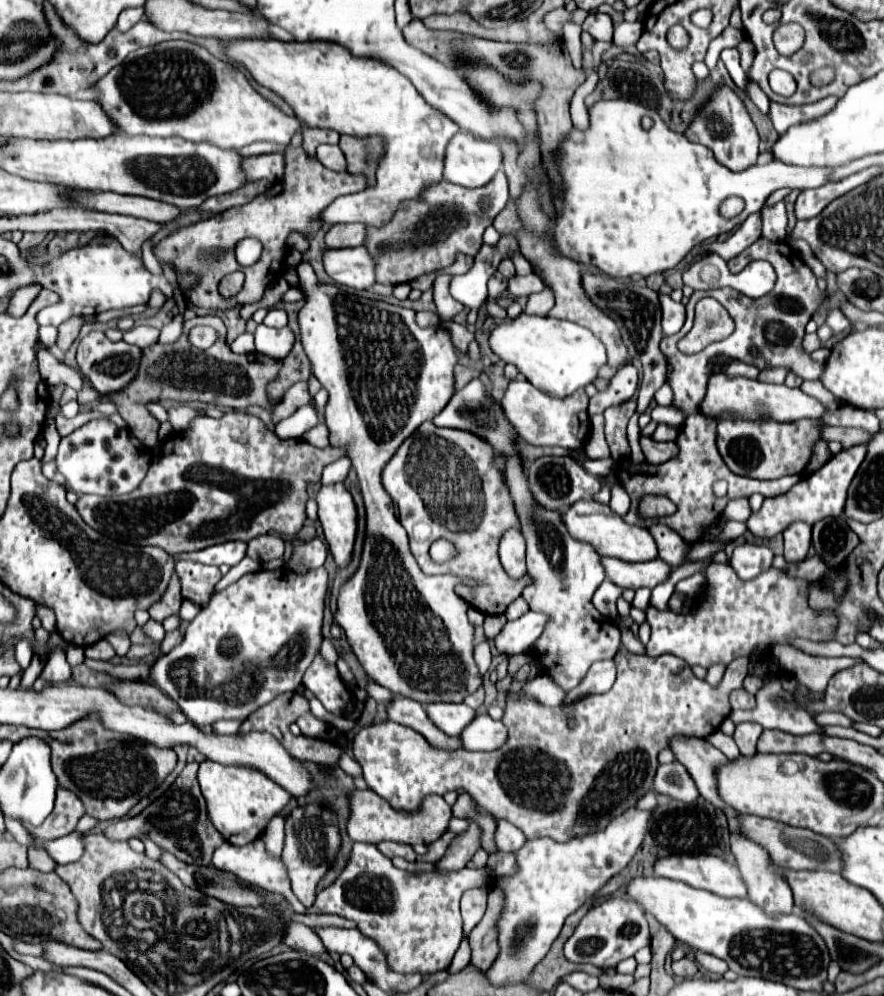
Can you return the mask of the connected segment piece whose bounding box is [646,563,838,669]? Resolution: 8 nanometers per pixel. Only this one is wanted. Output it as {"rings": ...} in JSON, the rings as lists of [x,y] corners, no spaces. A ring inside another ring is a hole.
{"rings":[[[712,563],[706,571],[706,589],[702,595],[698,595],[696,601],[696,611],[688,615],[674,615],[674,613],[664,613],[664,617],[646,617],[652,635],[646,645],[648,655],[658,657],[662,653],[672,653],[684,659],[690,667],[700,665],[704,669],[722,663],[728,665],[736,657],[750,657],[758,647],[774,647],[774,645],[788,645],[788,641],[802,637],[810,639],[816,643],[826,643],[834,641],[836,629],[838,629],[838,615],[834,611],[814,611],[808,605],[806,589],[808,581],[800,579],[788,571],[770,567],[770,571],[764,571],[758,575],[758,579],[742,581],[738,579],[736,571],[728,563]]]}

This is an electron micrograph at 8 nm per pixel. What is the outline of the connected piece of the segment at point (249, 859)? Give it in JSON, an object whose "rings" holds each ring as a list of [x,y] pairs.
{"rings":[[[256,839],[254,843],[250,843],[250,845],[246,845],[246,847],[234,847],[232,843],[226,843],[226,841],[224,841],[224,843],[214,851],[212,863],[214,863],[214,867],[224,869],[224,871],[230,871],[230,873],[238,875],[240,879],[244,879],[244,881],[248,881],[248,883],[254,883],[254,885],[258,885],[258,887],[262,887],[262,889],[266,889],[266,891],[272,891],[272,893],[282,895],[282,897],[290,903],[292,911],[302,913],[302,903],[296,899],[296,895],[294,895],[292,889],[290,889],[290,881],[288,881],[288,875],[286,875],[286,869],[284,869],[282,859],[268,855],[266,849],[264,849],[262,839]]]}

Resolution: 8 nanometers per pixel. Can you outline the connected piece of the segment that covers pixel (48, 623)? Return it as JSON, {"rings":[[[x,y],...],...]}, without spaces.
{"rings":[[[36,603],[36,617],[40,617],[42,627],[44,627],[46,631],[50,631],[50,633],[56,631],[56,627],[54,627],[56,619],[54,619],[54,611],[50,611],[50,607],[42,607],[40,603]]]}

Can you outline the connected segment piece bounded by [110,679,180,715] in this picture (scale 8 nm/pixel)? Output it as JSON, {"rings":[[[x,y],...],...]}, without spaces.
{"rings":[[[124,679],[124,681],[116,683],[116,685],[110,685],[110,691],[118,697],[120,703],[140,705],[140,707],[150,705],[160,715],[168,715],[168,713],[180,711],[178,703],[174,705],[172,699],[166,697],[156,685],[150,685],[150,683],[144,683],[144,681]]]}

